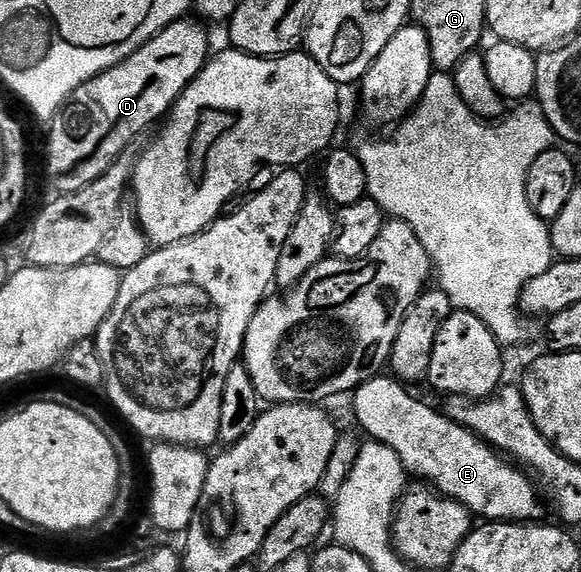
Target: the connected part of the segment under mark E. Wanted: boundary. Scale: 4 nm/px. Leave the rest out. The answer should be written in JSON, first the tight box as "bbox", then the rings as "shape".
{"bbox":[352,377,544,523],"shape":[[[379,377],[370,379],[360,385],[352,393],[354,399],[354,415],[358,423],[367,431],[369,438],[376,443],[388,445],[400,457],[415,480],[434,488],[440,495],[454,499],[460,505],[470,510],[471,516],[482,521],[505,521],[508,523],[528,523],[541,520],[544,503],[540,498],[539,488],[535,480],[521,466],[515,465],[509,458],[503,457],[495,451],[489,443],[473,435],[469,429],[462,427],[449,414],[429,407],[422,399],[417,399],[399,380],[393,377]]]}

